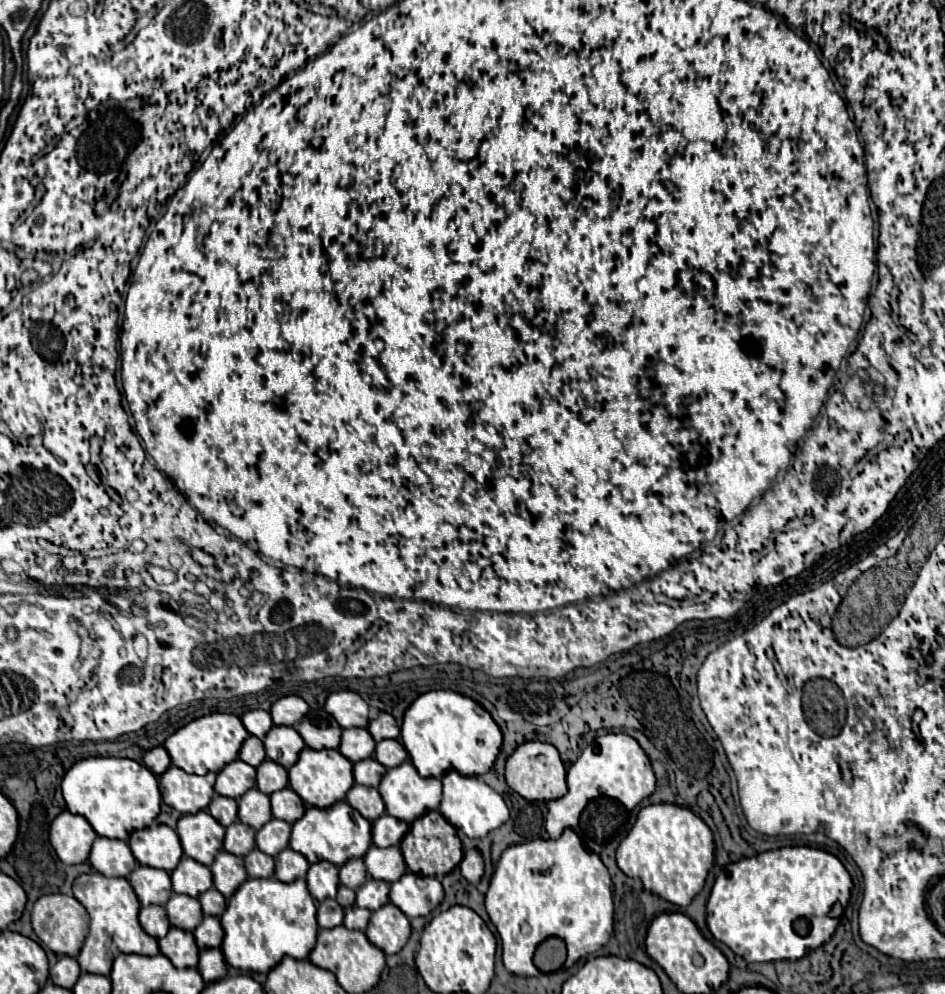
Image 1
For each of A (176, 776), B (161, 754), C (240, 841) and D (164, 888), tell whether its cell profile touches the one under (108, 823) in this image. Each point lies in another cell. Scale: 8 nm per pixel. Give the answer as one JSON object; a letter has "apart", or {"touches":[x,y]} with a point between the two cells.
{"A":{"touches":[159,789]},"B":{"touches":[149,769]},"C":"apart","D":"apart"}

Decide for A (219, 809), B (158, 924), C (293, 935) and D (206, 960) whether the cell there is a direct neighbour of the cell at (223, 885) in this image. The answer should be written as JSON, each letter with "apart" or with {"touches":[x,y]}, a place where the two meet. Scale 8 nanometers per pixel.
{"A":"apart","B":"apart","C":{"touches":[238,888]},"D":"apart"}

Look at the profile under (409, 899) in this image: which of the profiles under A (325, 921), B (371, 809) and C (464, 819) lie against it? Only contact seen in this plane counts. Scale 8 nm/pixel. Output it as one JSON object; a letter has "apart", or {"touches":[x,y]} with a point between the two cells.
{"A":"apart","B":"apart","C":"apart"}

